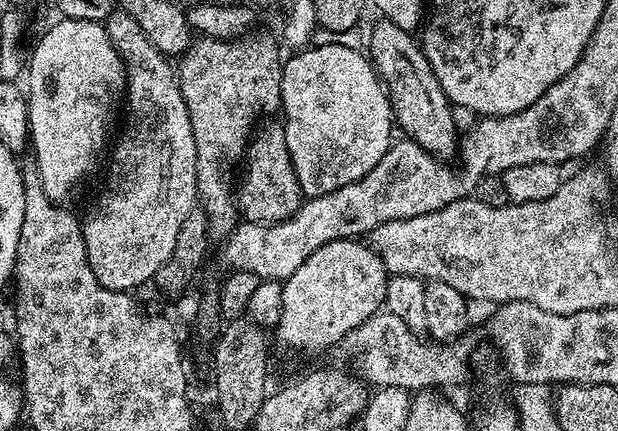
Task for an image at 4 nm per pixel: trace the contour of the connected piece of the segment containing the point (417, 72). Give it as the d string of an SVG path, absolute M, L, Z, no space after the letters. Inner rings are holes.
M376 18L372 29L366 32L366 55L372 61L380 83L392 104L392 118L405 137L422 146L427 152L445 154L457 147L456 116L452 102L442 90L442 82L434 74L413 33L394 26L394 22Z

